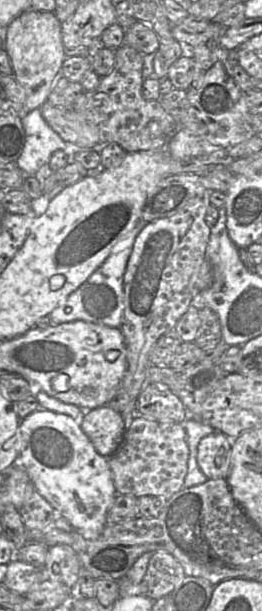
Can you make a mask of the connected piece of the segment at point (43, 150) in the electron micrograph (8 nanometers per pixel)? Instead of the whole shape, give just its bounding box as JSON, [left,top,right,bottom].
[17,109,72,174]

